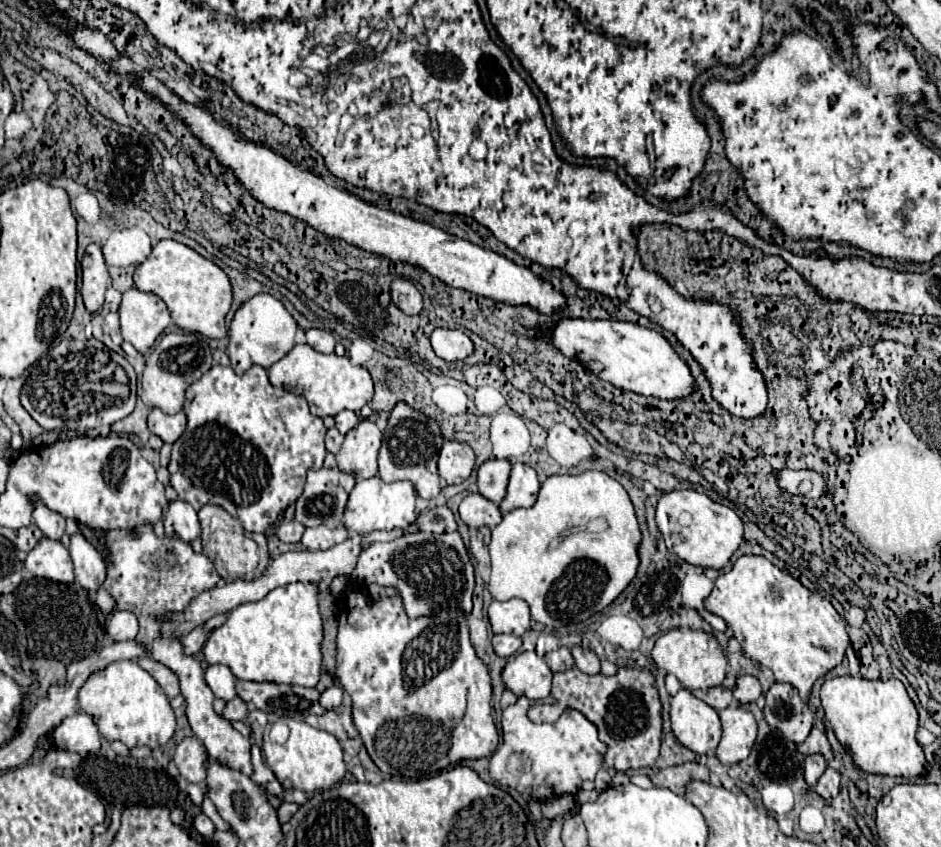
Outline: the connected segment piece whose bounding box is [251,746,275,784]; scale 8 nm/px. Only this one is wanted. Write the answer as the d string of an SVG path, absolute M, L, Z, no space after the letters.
M253 746L253 748L251 748L251 752L253 752L253 766L255 766L255 772L253 772L253 776L251 776L251 778L253 778L255 782L261 782L261 784L267 784L267 782L275 780L273 772L263 764L261 750L259 750L257 746Z

